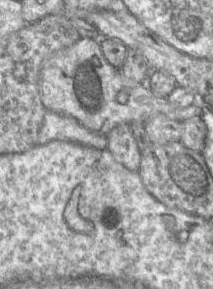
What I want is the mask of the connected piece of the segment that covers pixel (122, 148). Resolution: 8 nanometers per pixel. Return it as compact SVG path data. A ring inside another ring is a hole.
M127 124L114 127L107 135L107 149L126 169L138 172L141 152Z

